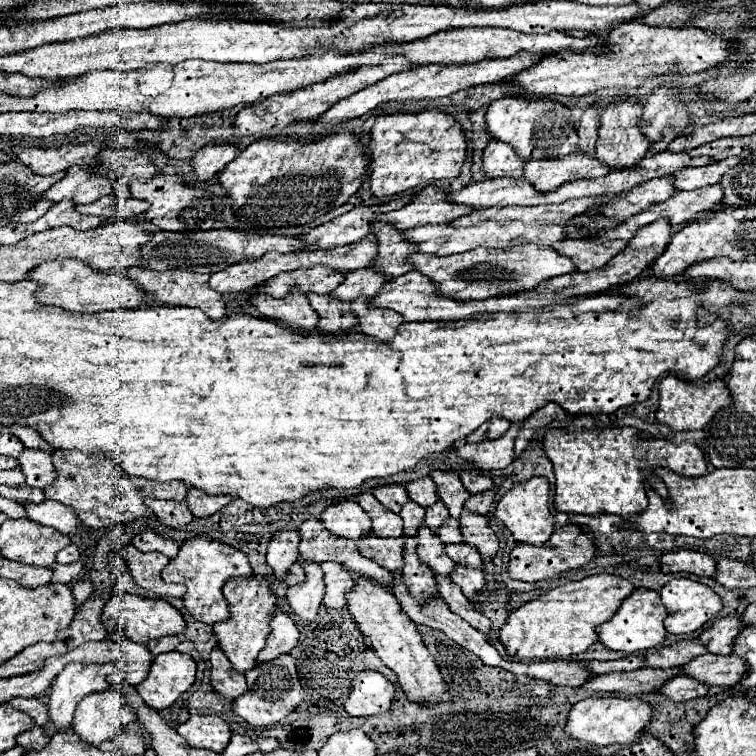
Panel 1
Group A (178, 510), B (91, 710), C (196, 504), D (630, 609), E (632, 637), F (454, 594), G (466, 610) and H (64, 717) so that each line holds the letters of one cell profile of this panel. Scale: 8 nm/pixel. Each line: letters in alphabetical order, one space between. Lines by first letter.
A
B
C
D E
F G
H

